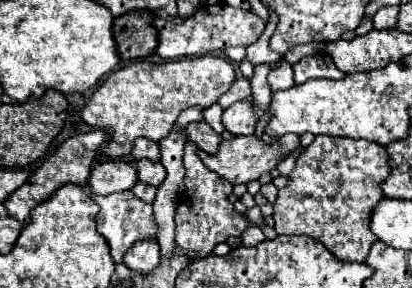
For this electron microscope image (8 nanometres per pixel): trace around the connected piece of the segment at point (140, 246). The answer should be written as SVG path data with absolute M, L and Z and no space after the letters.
M154 237L136 241L124 255L124 263L134 271L152 271L160 261L160 245Z

